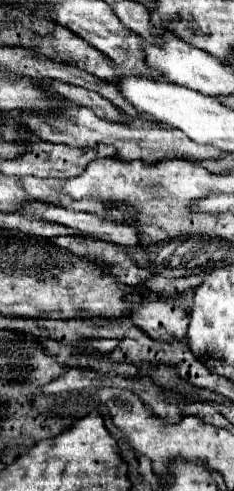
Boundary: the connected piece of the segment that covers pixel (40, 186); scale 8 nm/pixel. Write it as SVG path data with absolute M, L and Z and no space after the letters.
M26 175L26 177L20 177L20 187L30 193L30 197L40 197L40 199L50 199L58 185L62 185L62 179L38 179L34 175Z

